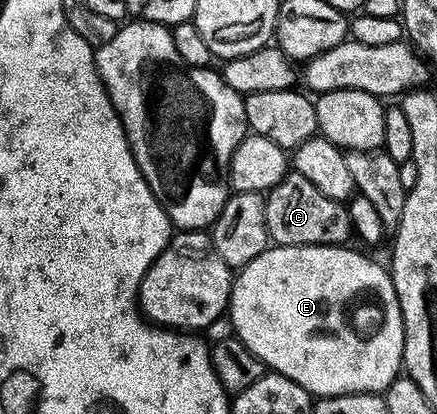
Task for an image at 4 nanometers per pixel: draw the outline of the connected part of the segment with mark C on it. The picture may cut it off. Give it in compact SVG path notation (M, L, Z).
M291 170L272 190L265 192L264 217L271 240L279 247L336 247L351 238L350 212L346 203L324 197L312 181Z

